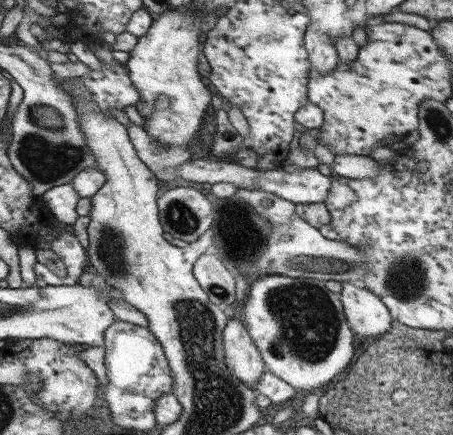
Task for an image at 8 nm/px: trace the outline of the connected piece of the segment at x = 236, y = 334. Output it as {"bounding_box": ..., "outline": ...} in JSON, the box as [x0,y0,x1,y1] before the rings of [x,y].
{"bounding_box":[223,317,265,390],"outline":[[[230,317],[223,333],[223,352],[226,354],[227,368],[231,369],[233,376],[255,390],[259,377],[265,372],[265,365],[241,320]]]}

